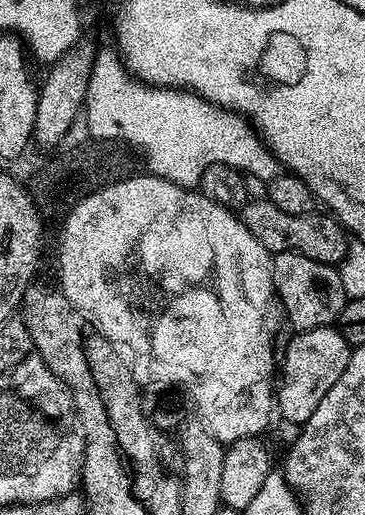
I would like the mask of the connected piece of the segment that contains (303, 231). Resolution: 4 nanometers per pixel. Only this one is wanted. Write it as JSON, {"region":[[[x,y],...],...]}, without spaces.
{"region":[[[260,196],[256,200],[248,200],[241,207],[241,220],[253,236],[272,255],[281,252],[297,252],[309,256],[318,262],[324,262],[330,266],[342,262],[343,257],[347,254],[349,245],[349,234],[341,225],[338,218],[330,213],[312,212],[310,214],[294,214],[293,212],[281,212],[277,204],[273,204],[266,197]]]}

